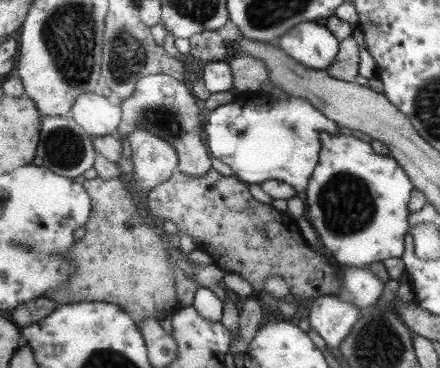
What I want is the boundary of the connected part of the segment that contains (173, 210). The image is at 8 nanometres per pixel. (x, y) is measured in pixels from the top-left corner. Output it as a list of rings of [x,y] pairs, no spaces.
[[[208,170],[201,177],[188,176],[180,171],[174,173],[167,181],[155,186],[147,193],[148,212],[152,218],[168,220],[177,227],[180,233],[190,236],[195,249],[204,252],[214,260],[214,264],[226,273],[237,274],[245,280],[253,292],[263,291],[264,280],[271,276],[280,276],[288,285],[288,298],[299,300],[315,298],[320,295],[338,294],[342,284],[334,270],[326,264],[322,256],[312,252],[304,238],[300,236],[298,228],[294,226],[294,220],[288,220],[288,216],[277,211],[270,204],[264,204],[252,200],[248,194],[248,188],[240,184],[234,176],[222,176],[216,170]]]

